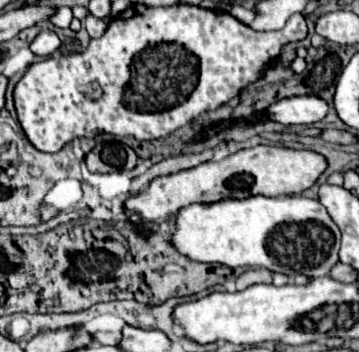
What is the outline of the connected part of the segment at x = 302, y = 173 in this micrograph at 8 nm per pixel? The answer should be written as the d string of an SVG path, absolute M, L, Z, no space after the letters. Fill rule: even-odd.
M256 146L230 154L218 162L204 162L196 168L156 178L150 182L146 192L130 196L124 208L128 212L128 222L134 226L134 230L142 236L148 236L150 232L154 232L154 226L160 226L164 222L172 224L174 216L190 204L214 204L228 198L248 198L256 194L300 194L308 190L324 170L326 160L316 152L290 150L280 146Z

